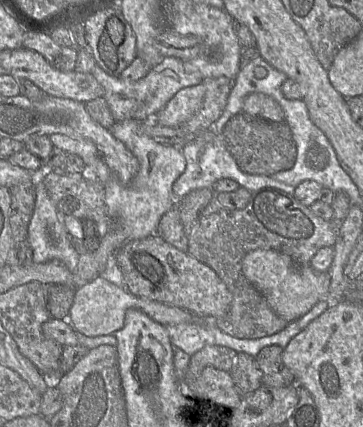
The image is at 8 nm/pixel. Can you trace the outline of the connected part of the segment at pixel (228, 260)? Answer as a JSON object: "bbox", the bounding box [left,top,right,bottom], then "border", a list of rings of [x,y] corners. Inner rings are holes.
{"bbox":[188,188,340,339],"border":[[[275,188],[250,192],[247,206],[239,210],[223,207],[214,197],[188,236],[188,254],[211,267],[232,294],[228,313],[218,317],[216,324],[223,332],[238,339],[273,335],[290,323],[272,310],[263,294],[245,277],[242,271],[244,256],[256,249],[274,250],[288,255],[297,265],[307,265],[319,249],[333,247],[340,227],[335,221],[315,215],[293,194]]]}

